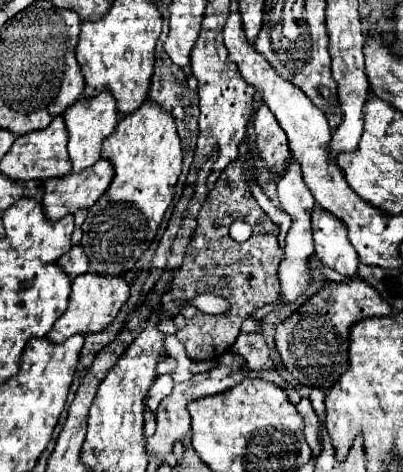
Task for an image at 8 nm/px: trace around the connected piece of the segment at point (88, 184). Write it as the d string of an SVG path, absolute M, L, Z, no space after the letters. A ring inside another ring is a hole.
M103 157L81 173L47 179L43 195L43 211L47 219L61 219L67 213L91 207L107 191L111 179L113 165Z

